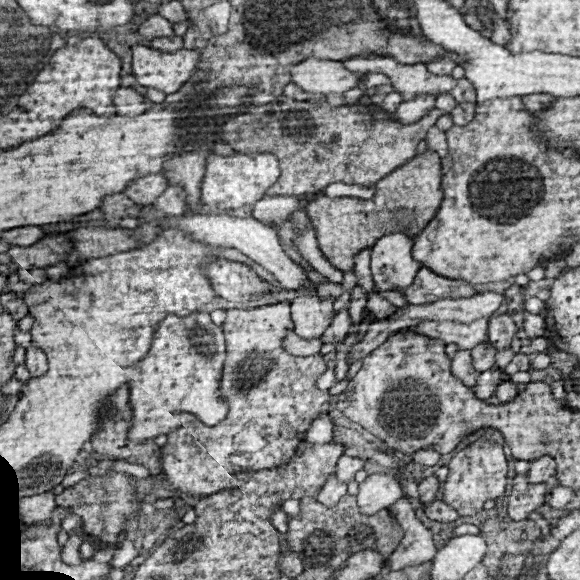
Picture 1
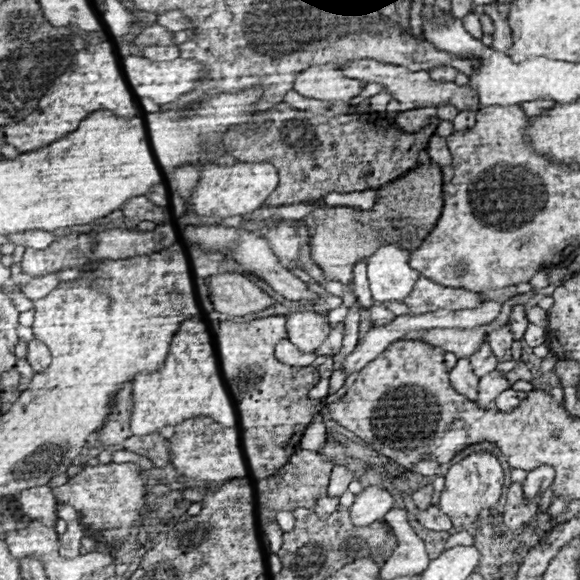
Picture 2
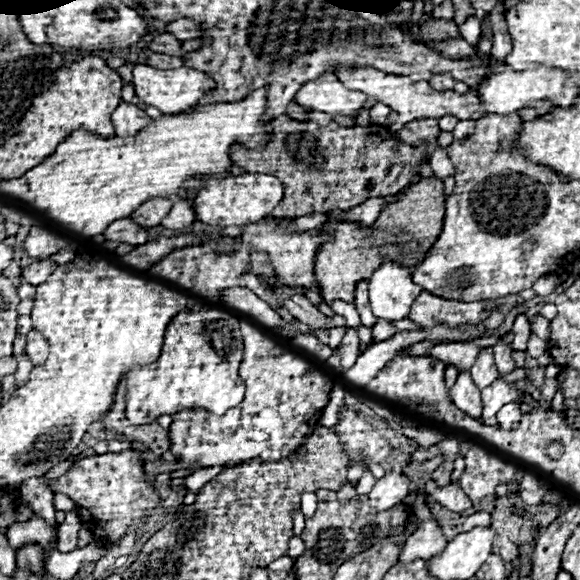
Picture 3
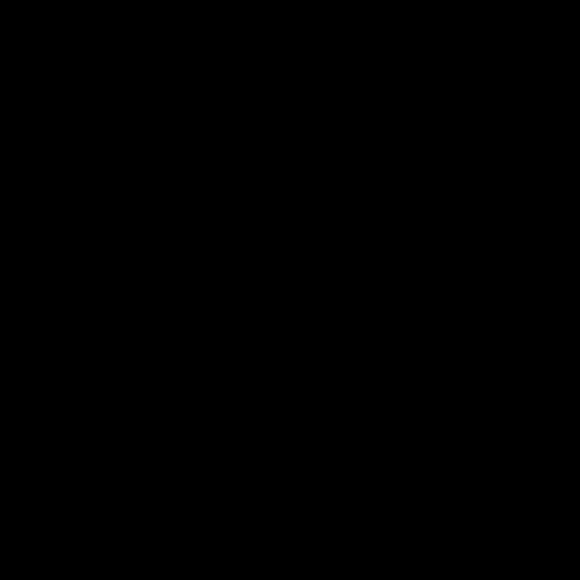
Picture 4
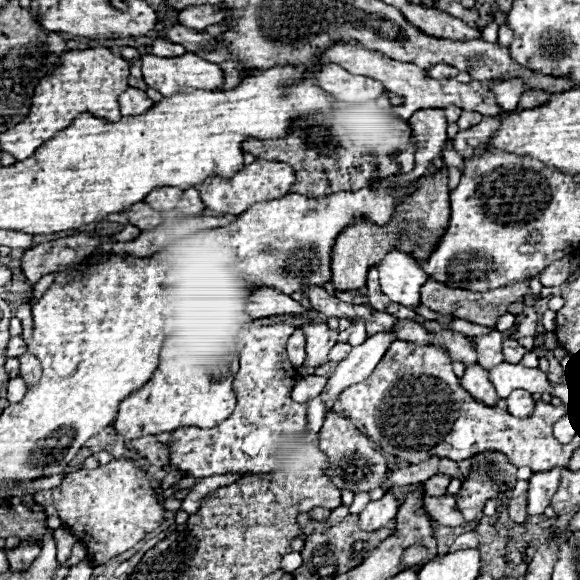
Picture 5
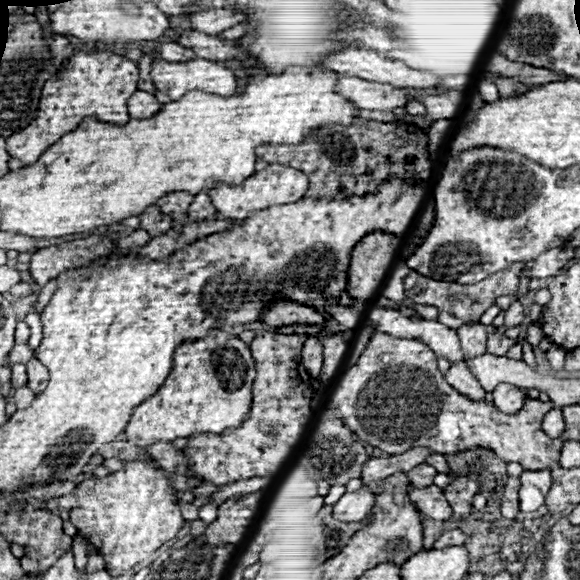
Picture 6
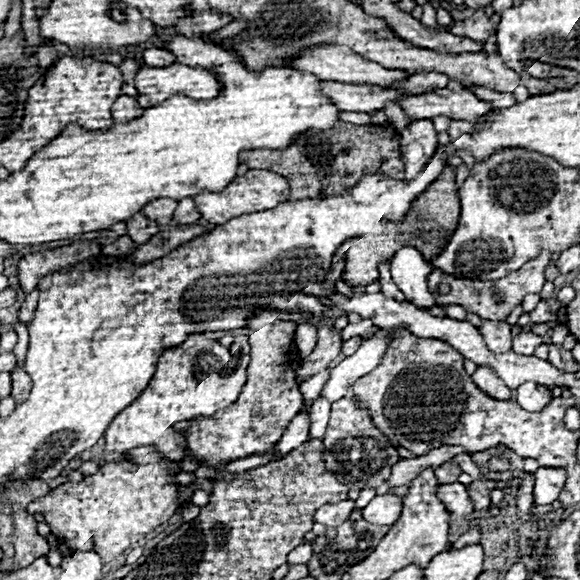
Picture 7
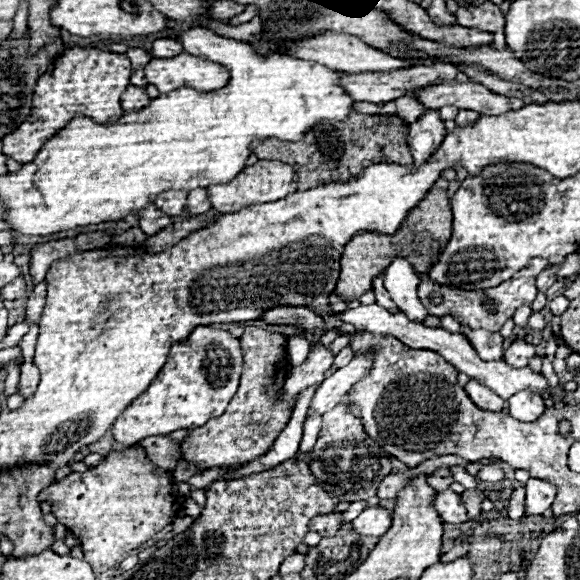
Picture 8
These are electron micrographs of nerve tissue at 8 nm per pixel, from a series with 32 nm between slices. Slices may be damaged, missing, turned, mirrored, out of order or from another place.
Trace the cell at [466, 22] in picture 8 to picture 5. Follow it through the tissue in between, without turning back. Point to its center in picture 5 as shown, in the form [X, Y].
[485, 16]

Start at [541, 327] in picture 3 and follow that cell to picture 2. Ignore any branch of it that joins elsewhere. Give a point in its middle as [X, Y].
[536, 316]

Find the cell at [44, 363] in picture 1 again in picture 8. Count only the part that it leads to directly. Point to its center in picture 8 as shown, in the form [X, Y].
[29, 380]

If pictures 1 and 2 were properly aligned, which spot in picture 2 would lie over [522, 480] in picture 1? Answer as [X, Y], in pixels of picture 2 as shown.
[519, 489]

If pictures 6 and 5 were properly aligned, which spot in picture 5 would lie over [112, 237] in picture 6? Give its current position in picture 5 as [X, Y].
[104, 233]

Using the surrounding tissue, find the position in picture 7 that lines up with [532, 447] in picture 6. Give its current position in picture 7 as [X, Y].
[550, 442]

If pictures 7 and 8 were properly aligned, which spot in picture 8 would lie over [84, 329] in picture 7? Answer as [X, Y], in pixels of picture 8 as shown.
[92, 319]

